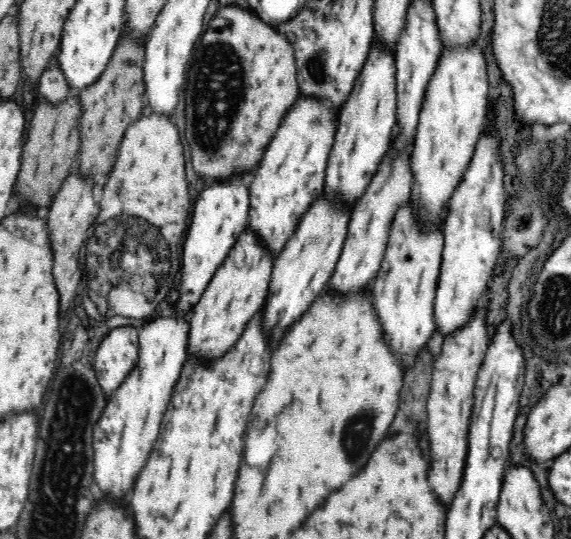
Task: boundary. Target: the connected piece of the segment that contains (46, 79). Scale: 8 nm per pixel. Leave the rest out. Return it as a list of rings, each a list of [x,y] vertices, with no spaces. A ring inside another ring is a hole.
[[[56,51],[50,56],[52,60],[48,60],[38,79],[39,97],[50,102],[59,102],[70,94],[68,80],[66,80],[62,66],[58,62],[58,52]]]

